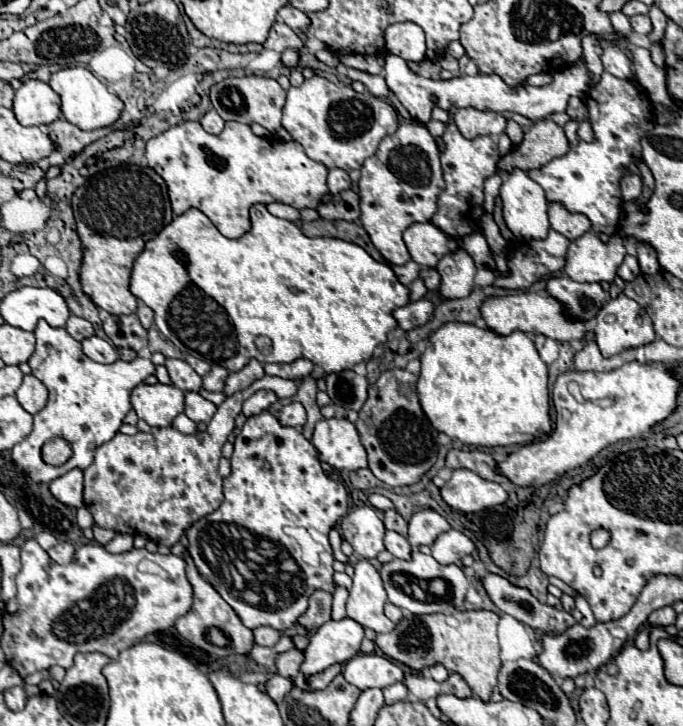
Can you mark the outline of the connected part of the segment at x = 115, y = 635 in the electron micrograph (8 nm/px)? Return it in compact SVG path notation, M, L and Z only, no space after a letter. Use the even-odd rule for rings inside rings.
M35 538L27 540L23 546L21 546L21 572L17 574L17 596L13 600L7 602L5 606L5 612L3 612L3 636L1 636L1 644L3 644L3 652L5 652L5 658L7 658L7 664L17 668L17 672L21 676L27 676L27 674L33 674L33 672L39 672L39 670L49 670L51 666L61 666L61 668L71 668L73 666L73 658L77 652L101 652L105 656L109 656L111 660L117 660L119 652L137 644L139 640L143 640L147 634L151 632L161 632L161 630L167 630L175 624L175 620L179 616L183 616L185 612L189 612L193 604L193 590L191 590L191 584L187 582L185 578L185 560L181 556L175 556L175 554L151 554L149 550L141 548L133 548L129 552L123 552L123 554L111 554L107 552L101 544L95 544L95 542L89 542L89 544L83 544L75 550L75 556L73 556L73 562L67 564L67 566L61 566L57 562L53 562L49 558L49 554L37 544ZM143 560L149 560L149 562L155 562L157 564L157 574L153 572L143 572L141 570L141 562Z

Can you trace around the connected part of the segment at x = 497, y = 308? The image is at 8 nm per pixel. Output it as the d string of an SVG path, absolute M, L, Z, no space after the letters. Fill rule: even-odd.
M521 292L521 294L511 294L503 298L487 298L485 304L481 306L483 318L491 330L497 334L511 334L513 330L521 332L531 332L531 334L543 334L547 338L559 340L559 342L571 342L571 340L581 340L589 342L593 340L593 332L587 330L583 320L569 320L565 312L561 312L561 304L553 300L553 296L541 296L535 292Z

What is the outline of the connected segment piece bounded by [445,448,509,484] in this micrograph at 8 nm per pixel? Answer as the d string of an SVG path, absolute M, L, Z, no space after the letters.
M451 448L447 452L445 466L451 468L451 470L467 468L471 472L477 472L485 480L493 480L493 482L499 482L499 484L509 484L509 480L505 476L495 472L495 460L481 450L455 450L455 448Z

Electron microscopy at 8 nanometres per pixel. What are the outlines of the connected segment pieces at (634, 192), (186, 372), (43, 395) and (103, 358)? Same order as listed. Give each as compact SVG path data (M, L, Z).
M625 174L621 180L621 192L623 192L623 200L637 200L641 196L641 178L639 174Z
M169 358L165 362L165 366L167 366L167 372L169 372L173 386L177 386L181 390L195 390L195 392L201 390L201 384L203 384L201 376L185 360Z
M29 374L23 378L21 388L17 390L17 400L29 414L37 414L47 404L47 388L41 384L41 380Z
M91 336L91 338L85 338L83 340L83 352L95 360L95 362L101 362L101 364L111 364L117 360L117 350L103 338L99 336Z

